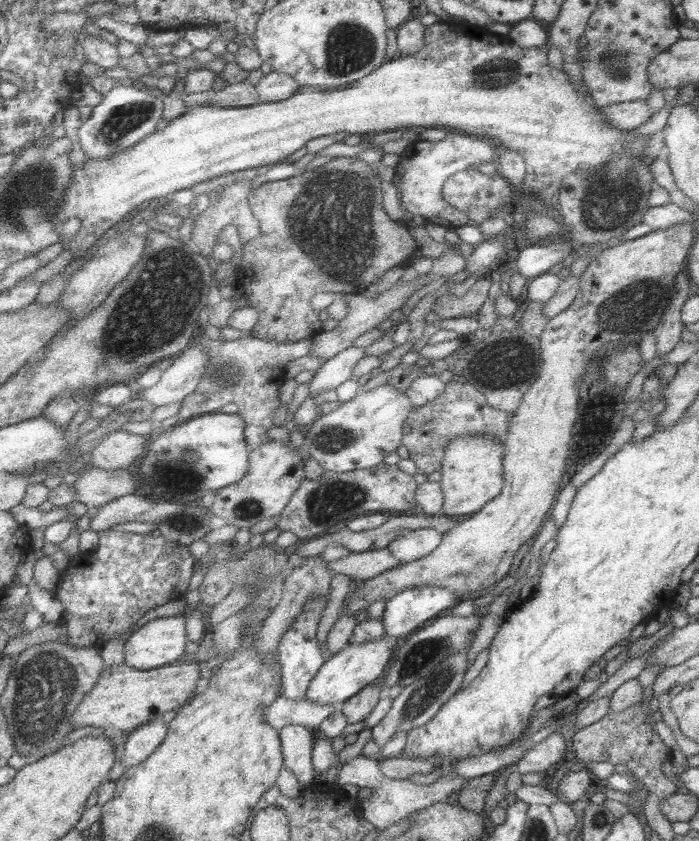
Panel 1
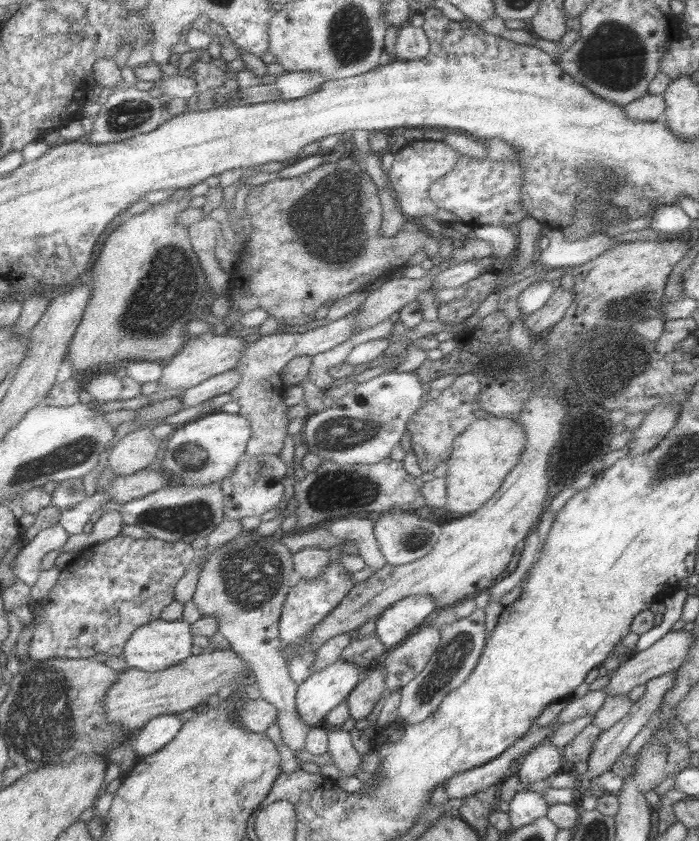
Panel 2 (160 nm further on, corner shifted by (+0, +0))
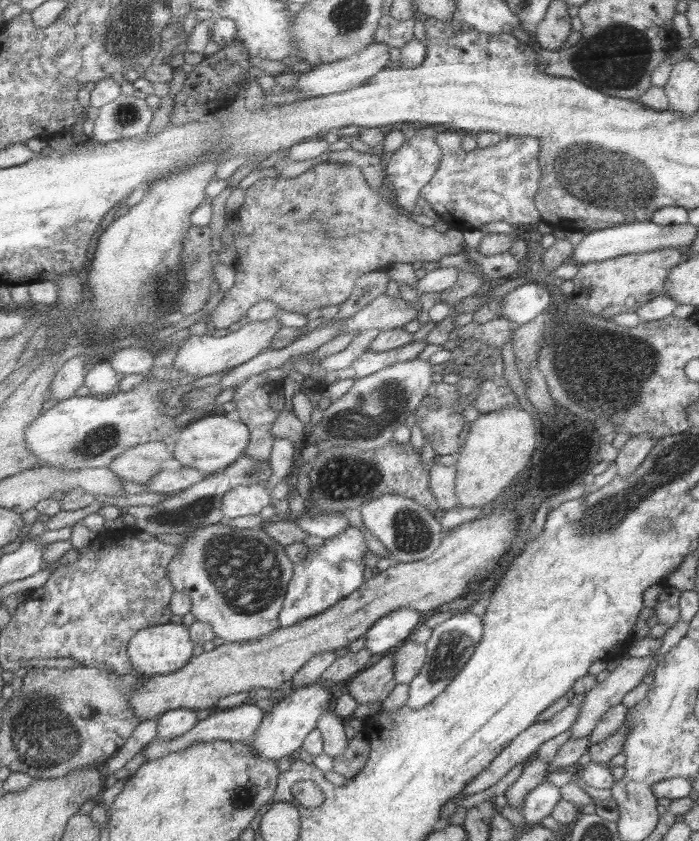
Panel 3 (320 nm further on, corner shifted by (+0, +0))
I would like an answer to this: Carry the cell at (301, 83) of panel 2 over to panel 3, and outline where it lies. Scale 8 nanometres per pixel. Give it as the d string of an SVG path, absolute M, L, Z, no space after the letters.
M369 43L364 49L353 53L350 57L342 58L337 62L317 64L310 71L300 73L295 88L305 93L308 97L325 96L333 93L341 93L357 88L368 78L371 78L382 68L392 65L389 60L389 47L385 43Z

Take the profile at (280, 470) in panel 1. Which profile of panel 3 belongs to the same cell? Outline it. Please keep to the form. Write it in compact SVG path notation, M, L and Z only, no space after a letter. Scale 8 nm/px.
M266 484L235 486L222 496L218 515L224 520L235 520L258 514L263 506L271 503L269 495Z

